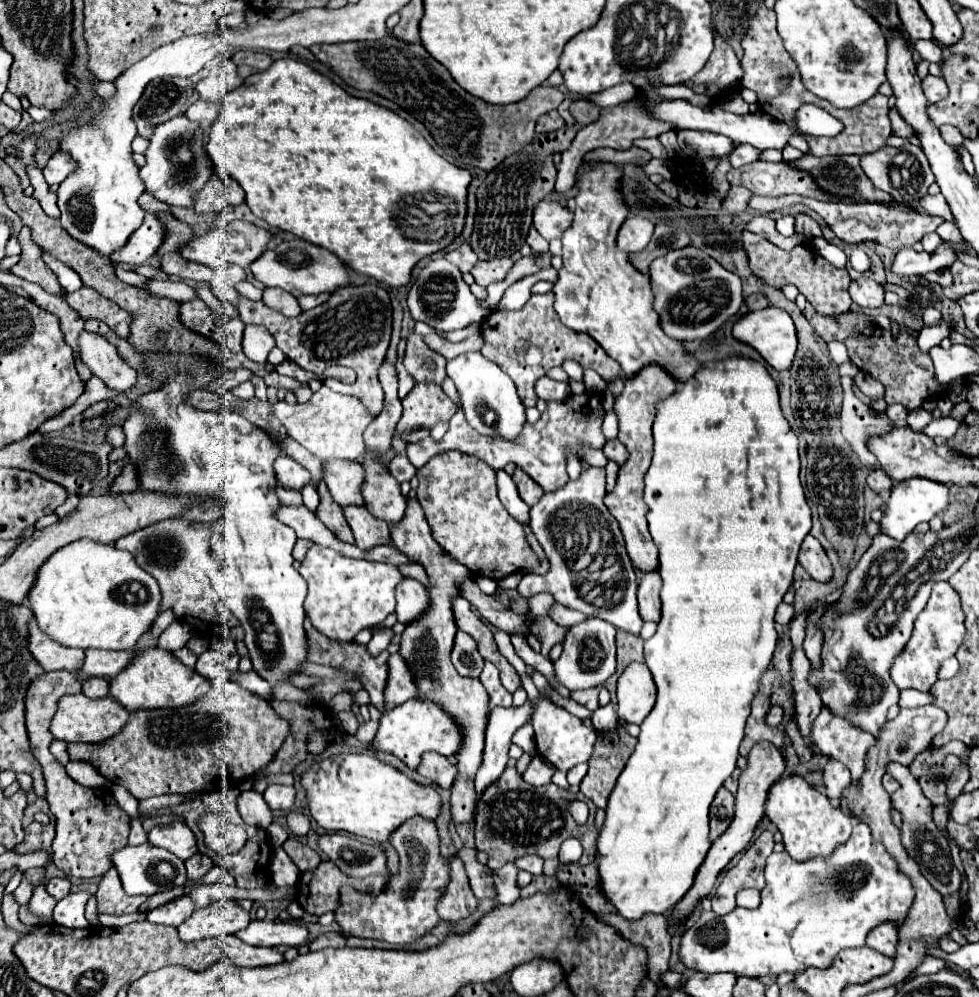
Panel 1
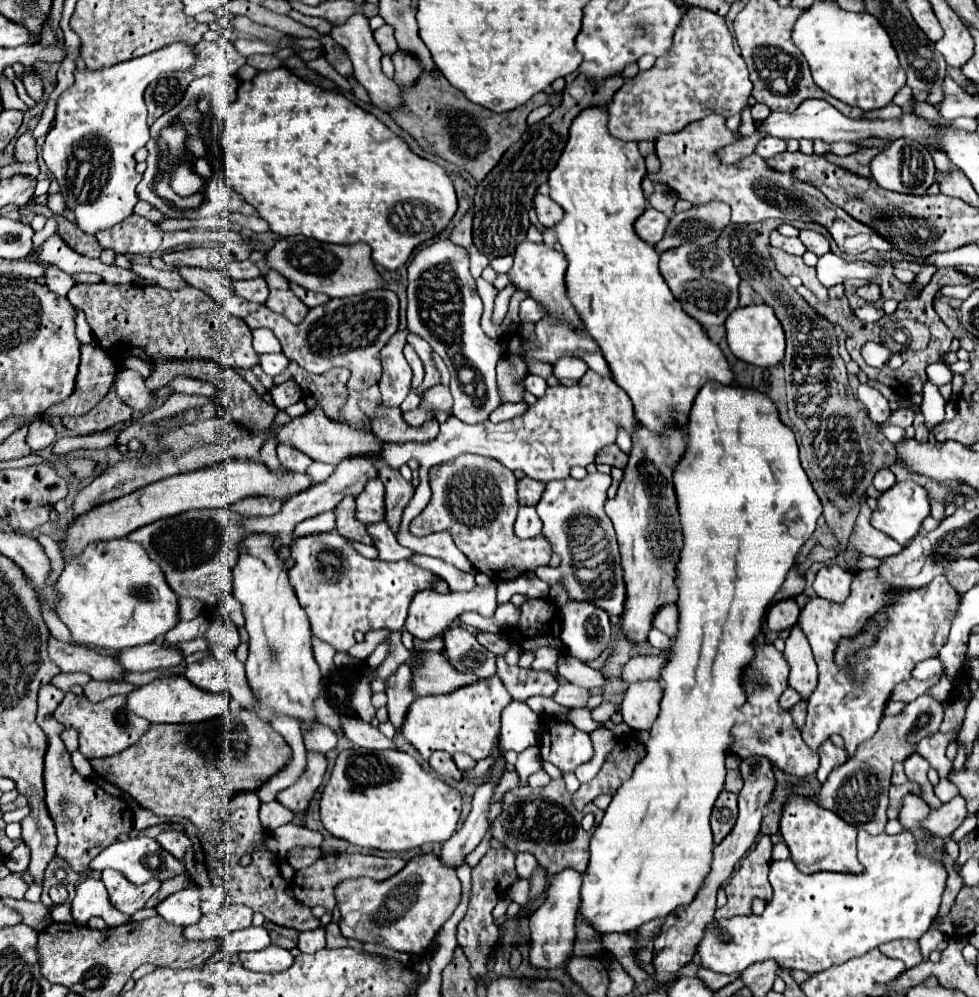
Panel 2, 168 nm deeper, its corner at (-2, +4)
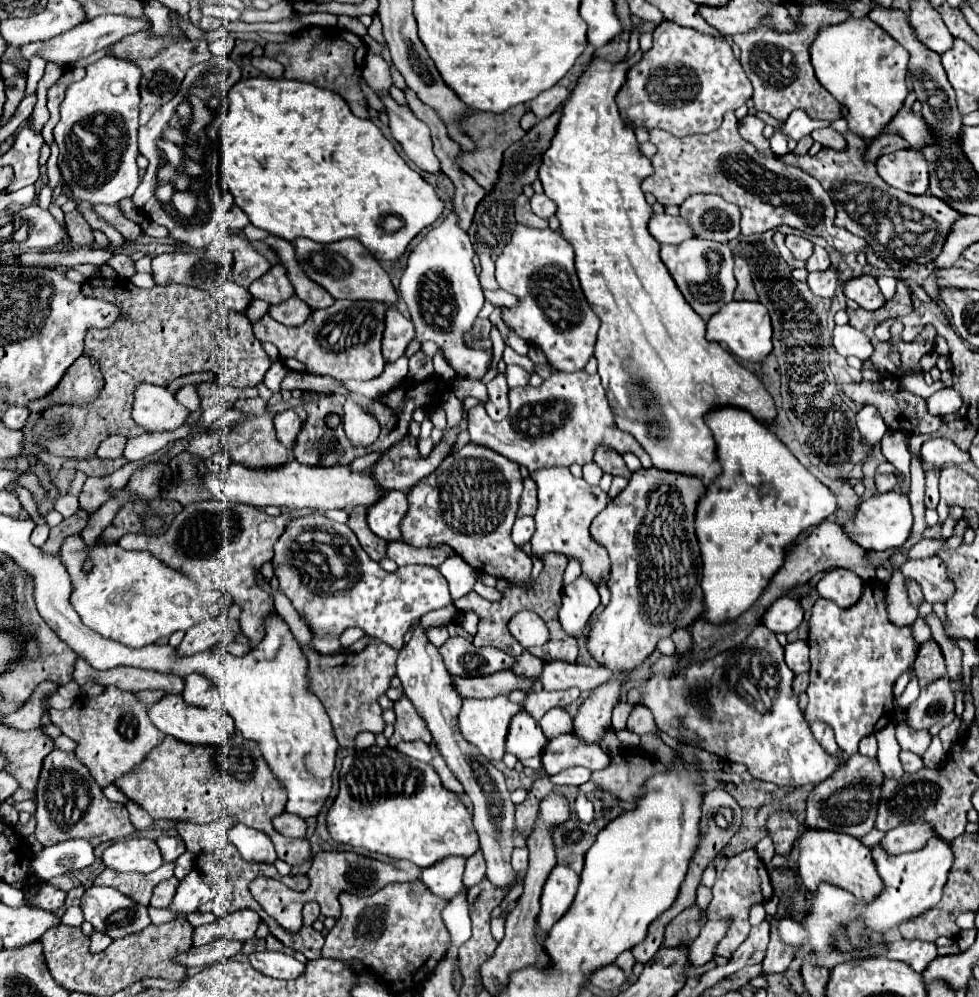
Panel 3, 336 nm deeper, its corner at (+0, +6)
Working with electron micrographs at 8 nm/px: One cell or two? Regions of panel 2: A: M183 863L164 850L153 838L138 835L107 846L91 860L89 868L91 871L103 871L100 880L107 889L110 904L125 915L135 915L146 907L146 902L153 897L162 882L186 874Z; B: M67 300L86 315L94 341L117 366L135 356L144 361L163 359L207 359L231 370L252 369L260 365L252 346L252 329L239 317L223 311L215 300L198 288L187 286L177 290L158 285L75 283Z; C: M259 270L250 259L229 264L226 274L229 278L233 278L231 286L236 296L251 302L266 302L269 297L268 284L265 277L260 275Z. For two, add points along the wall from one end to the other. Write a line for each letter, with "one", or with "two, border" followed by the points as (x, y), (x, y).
A: two, border (102, 870), (106, 868), (116, 869), (137, 885), (154, 878), (161, 882)
B: one
C: two, border (259, 274), (251, 279), (233, 280)

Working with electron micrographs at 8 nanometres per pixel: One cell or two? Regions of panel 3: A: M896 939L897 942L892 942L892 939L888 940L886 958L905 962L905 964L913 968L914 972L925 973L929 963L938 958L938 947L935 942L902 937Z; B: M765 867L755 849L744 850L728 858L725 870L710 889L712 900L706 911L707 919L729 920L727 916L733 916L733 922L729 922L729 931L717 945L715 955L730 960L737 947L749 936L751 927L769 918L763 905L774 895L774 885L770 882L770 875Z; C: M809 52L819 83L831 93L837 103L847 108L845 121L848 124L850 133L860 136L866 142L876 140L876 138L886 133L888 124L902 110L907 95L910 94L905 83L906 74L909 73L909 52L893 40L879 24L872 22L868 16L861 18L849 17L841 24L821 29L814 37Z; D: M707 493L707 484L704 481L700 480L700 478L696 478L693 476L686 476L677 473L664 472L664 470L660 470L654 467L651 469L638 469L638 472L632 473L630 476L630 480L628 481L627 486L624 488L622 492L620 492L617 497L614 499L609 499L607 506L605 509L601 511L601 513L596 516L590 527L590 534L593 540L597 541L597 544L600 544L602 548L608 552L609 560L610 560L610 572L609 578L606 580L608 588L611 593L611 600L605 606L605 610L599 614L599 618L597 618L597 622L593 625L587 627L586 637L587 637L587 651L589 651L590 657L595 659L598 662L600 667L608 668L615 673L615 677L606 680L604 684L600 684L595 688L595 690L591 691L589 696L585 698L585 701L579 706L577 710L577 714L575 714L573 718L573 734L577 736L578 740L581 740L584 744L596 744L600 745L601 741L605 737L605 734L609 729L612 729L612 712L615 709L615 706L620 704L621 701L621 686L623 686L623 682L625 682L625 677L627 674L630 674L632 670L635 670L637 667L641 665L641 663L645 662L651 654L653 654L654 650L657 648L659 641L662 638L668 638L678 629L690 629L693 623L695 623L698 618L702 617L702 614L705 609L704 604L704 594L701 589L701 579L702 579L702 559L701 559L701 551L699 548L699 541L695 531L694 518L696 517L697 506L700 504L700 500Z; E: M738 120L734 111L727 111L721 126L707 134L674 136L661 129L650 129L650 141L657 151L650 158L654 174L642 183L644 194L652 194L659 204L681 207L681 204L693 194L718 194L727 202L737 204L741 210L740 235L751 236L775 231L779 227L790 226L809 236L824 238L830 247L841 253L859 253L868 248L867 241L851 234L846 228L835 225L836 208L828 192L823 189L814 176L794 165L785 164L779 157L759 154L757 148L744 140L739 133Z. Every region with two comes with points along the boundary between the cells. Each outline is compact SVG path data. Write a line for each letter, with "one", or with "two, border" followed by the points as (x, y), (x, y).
A: one
B: two, border (762, 905), (760, 903), (754, 904), (748, 910), (747, 919), (751, 926)
C: one
D: one
E: one

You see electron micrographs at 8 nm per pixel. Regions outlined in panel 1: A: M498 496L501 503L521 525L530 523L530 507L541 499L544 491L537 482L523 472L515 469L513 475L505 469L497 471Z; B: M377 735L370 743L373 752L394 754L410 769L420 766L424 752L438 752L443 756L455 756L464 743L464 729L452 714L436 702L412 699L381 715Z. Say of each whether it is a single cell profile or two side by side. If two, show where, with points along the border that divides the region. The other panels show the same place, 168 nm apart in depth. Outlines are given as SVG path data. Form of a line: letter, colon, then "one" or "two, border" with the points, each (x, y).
A: two, border (512, 475), (511, 478), (516, 486), (518, 495), (530, 506)
B: one

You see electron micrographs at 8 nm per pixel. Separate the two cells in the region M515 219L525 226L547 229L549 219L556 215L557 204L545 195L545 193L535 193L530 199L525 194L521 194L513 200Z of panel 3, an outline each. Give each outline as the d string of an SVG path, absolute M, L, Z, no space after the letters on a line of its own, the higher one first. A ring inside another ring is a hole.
M521 194L517 199L513 200L515 219L520 222L520 224L525 224L525 226L547 229L549 227L549 222L547 219L540 218L535 213L530 206L530 198L525 194Z
M535 193L530 199L530 206L537 216L543 219L549 219L551 216L556 215L557 204L545 195L545 193Z

